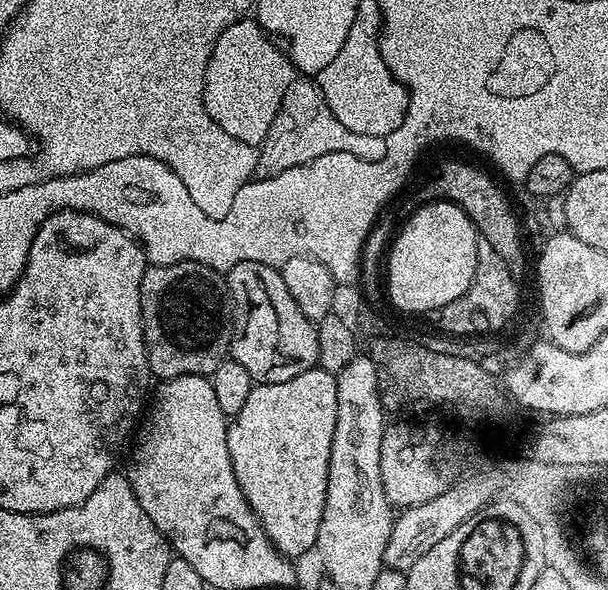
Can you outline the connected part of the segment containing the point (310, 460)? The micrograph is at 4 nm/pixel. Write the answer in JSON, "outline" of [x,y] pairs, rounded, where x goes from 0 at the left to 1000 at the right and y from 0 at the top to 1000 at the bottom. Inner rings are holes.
{"outline":[[[526,624],[500,627],[492,637],[459,651],[418,653],[406,671],[406,685],[393,692],[373,722],[373,759],[387,814],[406,854],[423,869],[438,908],[449,917],[449,927],[477,949],[488,949],[493,939],[513,934],[521,924],[538,841],[546,741],[551,737],[553,654],[553,639]]]}

